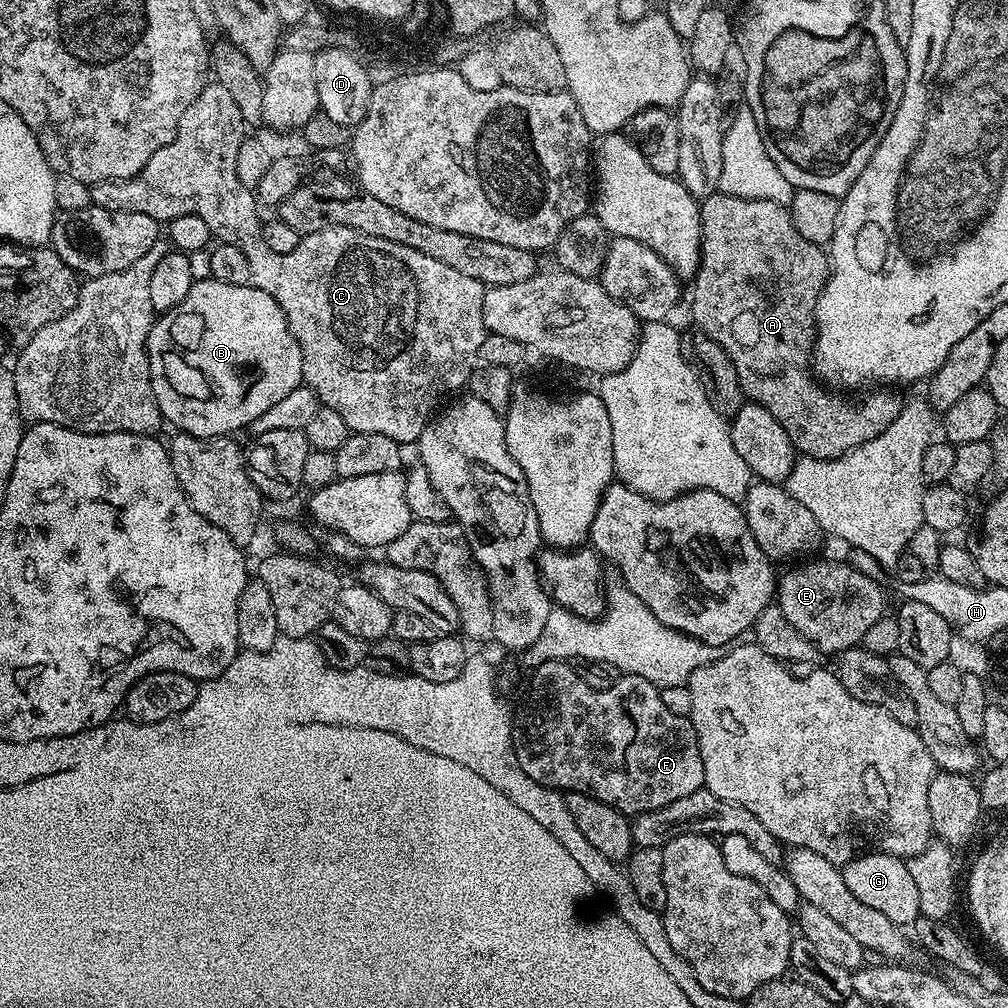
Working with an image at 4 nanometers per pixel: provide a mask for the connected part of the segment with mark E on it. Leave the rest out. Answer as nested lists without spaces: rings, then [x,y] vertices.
[[[820,560],[817,564],[804,564],[801,568],[792,568],[788,573],[781,575],[778,580],[778,603],[780,612],[786,618],[786,622],[790,622],[790,626],[794,626],[794,630],[798,630],[798,634],[802,634],[806,638],[810,638],[810,642],[814,642],[821,653],[839,654],[847,650],[847,648],[857,647],[863,641],[866,630],[870,630],[870,626],[874,626],[874,622],[878,622],[878,618],[885,615],[884,608],[884,592],[880,589],[880,584],[876,580],[871,580],[864,572],[859,572],[852,564],[839,564],[836,560]]]

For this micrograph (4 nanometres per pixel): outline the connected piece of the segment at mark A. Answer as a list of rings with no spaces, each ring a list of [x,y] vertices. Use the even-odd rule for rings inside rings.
[[[717,191],[713,196],[707,196],[706,199],[699,201],[701,214],[701,248],[700,264],[697,266],[694,283],[692,288],[692,316],[696,319],[695,327],[699,331],[706,333],[734,362],[734,370],[738,370],[738,382],[742,386],[745,397],[753,404],[761,404],[790,434],[790,442],[796,447],[797,453],[805,456],[813,456],[819,460],[833,460],[839,456],[845,456],[850,450],[870,442],[870,438],[878,438],[898,418],[902,407],[902,400],[896,396],[891,396],[891,391],[880,390],[884,392],[872,392],[869,396],[864,396],[861,400],[843,400],[840,396],[835,396],[835,391],[818,383],[813,369],[810,367],[810,361],[814,356],[814,345],[816,343],[816,303],[820,297],[820,292],[824,289],[824,283],[828,280],[830,271],[830,261],[826,255],[825,249],[814,242],[806,242],[798,230],[794,230],[792,213],[785,205],[769,200],[755,200],[754,198],[738,198],[722,191]]]

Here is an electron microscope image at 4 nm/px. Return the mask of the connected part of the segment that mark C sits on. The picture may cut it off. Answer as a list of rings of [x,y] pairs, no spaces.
[[[215,82],[205,84],[202,94],[198,94],[198,98],[194,98],[194,102],[190,102],[186,114],[182,114],[182,118],[178,122],[178,130],[172,141],[166,146],[162,146],[162,150],[158,150],[158,154],[154,154],[154,158],[150,158],[150,162],[146,162],[146,166],[142,166],[142,170],[137,176],[131,176],[128,180],[107,180],[101,184],[91,185],[93,205],[102,210],[146,214],[146,218],[154,218],[161,222],[182,218],[182,214],[198,214],[198,218],[202,218],[202,222],[206,222],[206,226],[210,226],[213,237],[219,243],[238,246],[238,250],[242,250],[242,254],[246,254],[246,262],[250,262],[252,287],[270,294],[270,298],[274,298],[274,302],[278,302],[288,323],[288,329],[291,330],[292,337],[296,339],[304,355],[302,358],[303,383],[316,392],[321,405],[335,410],[353,433],[386,434],[400,445],[417,443],[422,430],[428,421],[433,419],[434,413],[437,411],[436,403],[439,402],[440,396],[446,395],[447,392],[458,391],[463,384],[465,387],[472,379],[473,371],[478,364],[476,359],[478,346],[482,346],[486,335],[482,318],[485,285],[462,274],[459,270],[454,270],[454,266],[446,266],[446,262],[440,262],[438,258],[430,258],[430,254],[422,254],[422,250],[414,250],[410,246],[390,242],[386,238],[374,238],[370,234],[362,234],[358,228],[347,228],[346,226],[323,228],[317,232],[301,235],[298,254],[274,254],[274,250],[270,250],[270,246],[266,246],[264,224],[262,219],[260,220],[259,210],[261,211],[261,209],[258,207],[257,197],[254,195],[253,189],[242,186],[242,182],[238,182],[236,163],[238,162],[238,146],[242,146],[242,142],[246,138],[244,128],[246,128],[246,122],[242,118],[242,110],[238,110],[234,97],[226,91],[226,86]]]

